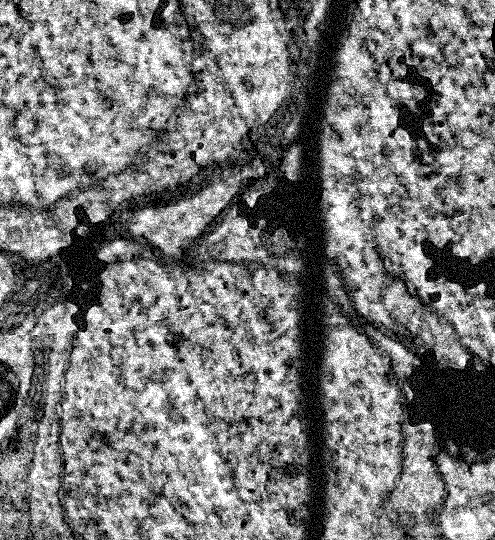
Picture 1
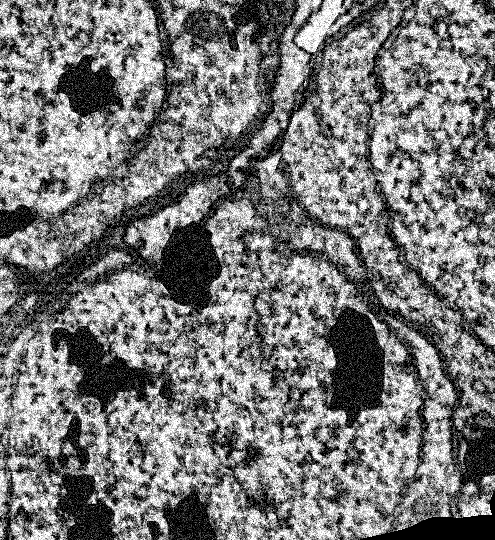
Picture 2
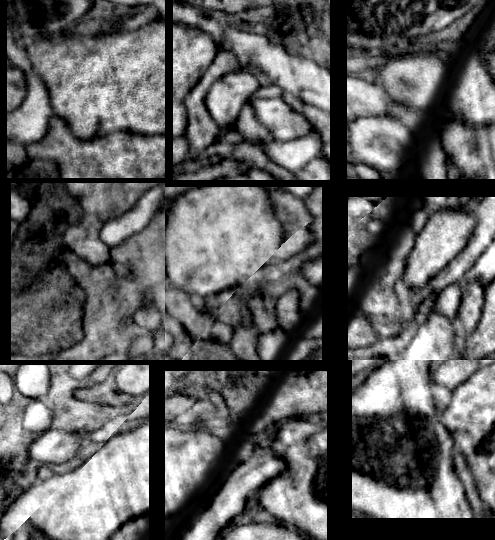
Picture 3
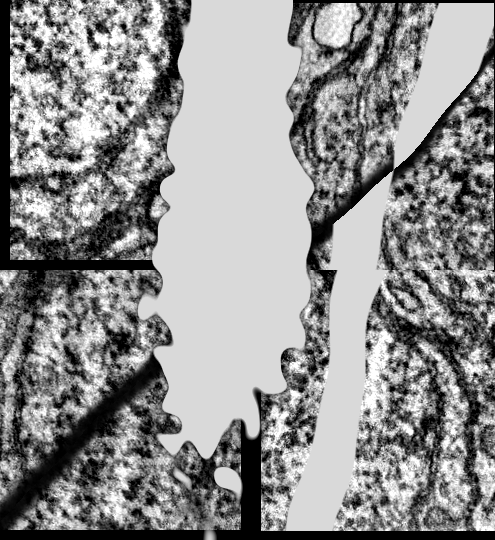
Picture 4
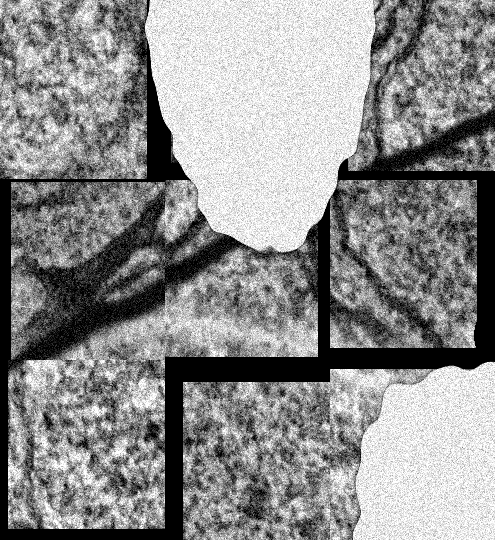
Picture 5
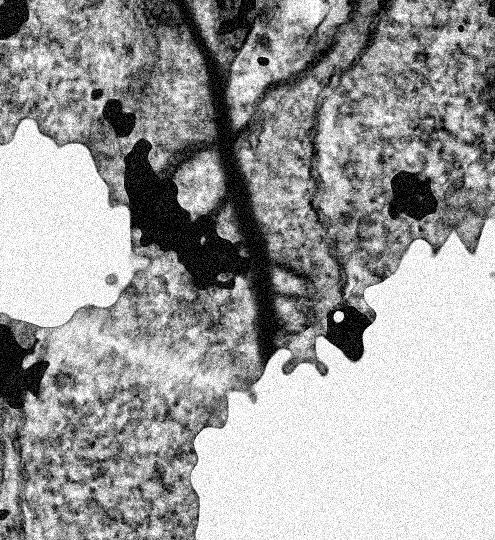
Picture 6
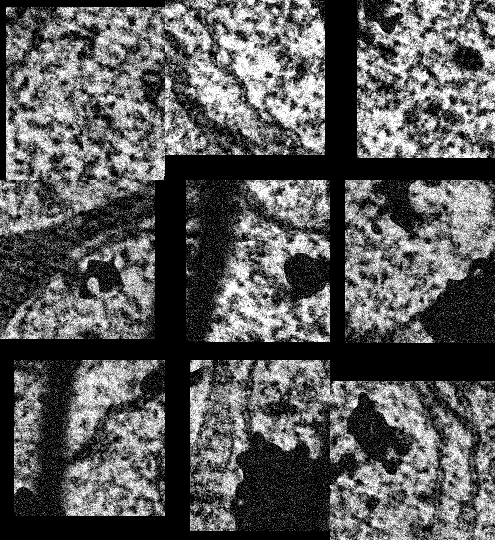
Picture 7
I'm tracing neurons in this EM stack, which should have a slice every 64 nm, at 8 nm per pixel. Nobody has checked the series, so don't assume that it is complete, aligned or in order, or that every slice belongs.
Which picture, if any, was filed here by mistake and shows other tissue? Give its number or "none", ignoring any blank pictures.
3

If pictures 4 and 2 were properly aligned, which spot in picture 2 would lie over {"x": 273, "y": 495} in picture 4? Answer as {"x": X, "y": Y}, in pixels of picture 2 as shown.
{"x": 301, "y": 500}

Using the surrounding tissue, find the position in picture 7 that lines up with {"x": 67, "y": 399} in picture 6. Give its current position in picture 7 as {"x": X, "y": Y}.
{"x": 298, "y": 370}

